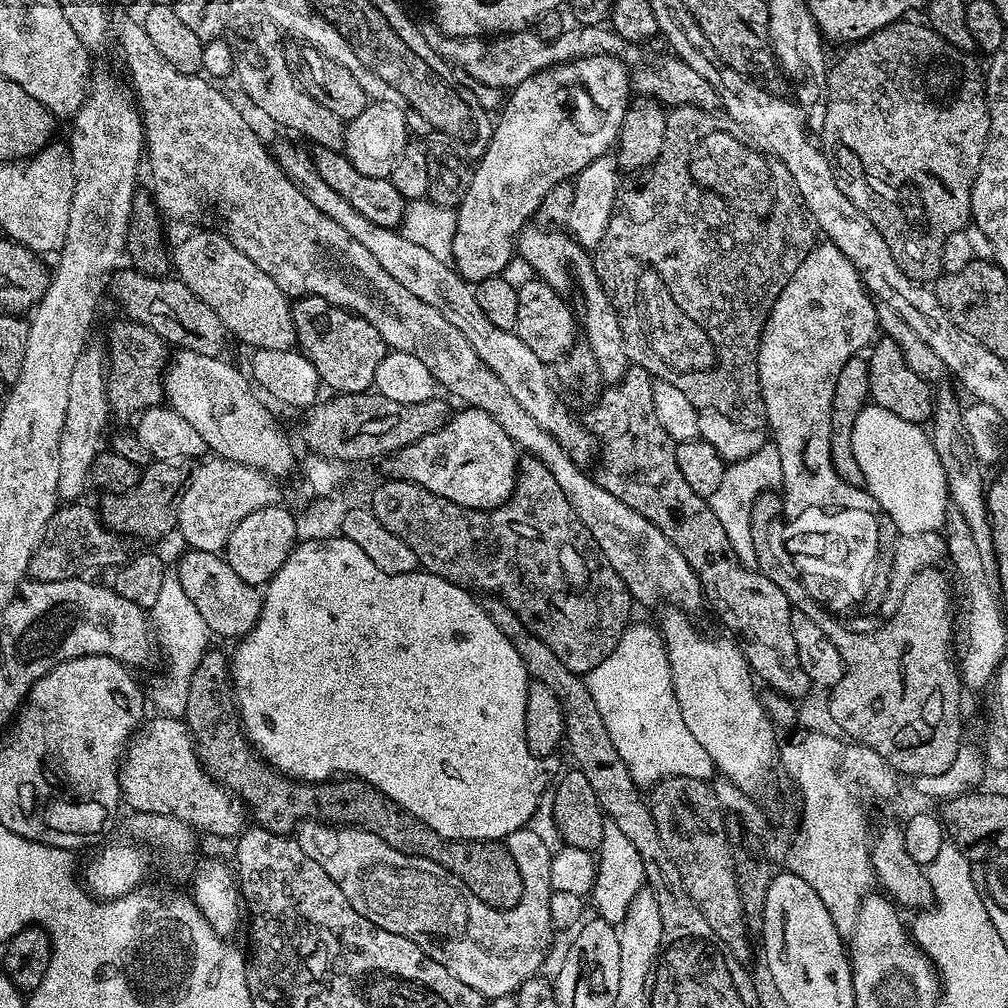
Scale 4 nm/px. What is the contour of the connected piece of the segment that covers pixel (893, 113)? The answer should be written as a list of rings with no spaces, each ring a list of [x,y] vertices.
[[[901,18],[893,24],[887,24],[885,28],[874,30],[866,38],[855,41],[852,48],[837,64],[831,65],[828,74],[828,95],[824,101],[826,114],[824,115],[824,131],[822,133],[822,148],[830,158],[838,158],[838,152],[848,150],[856,158],[860,166],[868,166],[868,170],[880,170],[880,168],[892,168],[892,170],[906,170],[908,174],[908,184],[912,184],[912,204],[860,204],[858,210],[874,222],[874,226],[886,238],[890,250],[899,258],[913,273],[929,272],[932,278],[939,277],[942,269],[940,267],[940,255],[942,246],[946,244],[946,238],[950,234],[965,231],[969,227],[972,215],[972,187],[974,178],[980,169],[980,163],[984,157],[984,147],[988,141],[988,131],[990,130],[990,114],[988,113],[988,89],[986,87],[986,76],[976,65],[976,60],[965,49],[958,46],[950,46],[946,38],[942,38],[934,29],[928,27],[927,23],[915,24],[912,18]]]

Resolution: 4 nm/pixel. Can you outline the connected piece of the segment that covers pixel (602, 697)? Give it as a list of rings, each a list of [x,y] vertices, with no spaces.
[[[629,625],[618,646],[586,674],[587,688],[614,742],[614,750],[632,771],[637,785],[655,785],[670,776],[705,782],[714,776],[710,754],[690,732],[678,706],[672,666],[663,633],[655,625]]]

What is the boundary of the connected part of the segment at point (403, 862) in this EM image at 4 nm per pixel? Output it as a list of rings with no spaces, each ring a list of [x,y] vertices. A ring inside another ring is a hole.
[[[306,820],[295,829],[294,839],[307,856],[314,858],[314,862],[318,862],[318,866],[330,874],[354,910],[374,922],[374,926],[390,930],[390,934],[410,938],[410,942],[417,944],[431,960],[446,966],[446,970],[450,970],[460,982],[466,982],[466,986],[478,990],[484,997],[511,996],[522,986],[522,982],[543,969],[540,967],[548,956],[548,947],[554,935],[550,918],[550,898],[553,894],[551,860],[554,852],[542,842],[542,838],[538,838],[538,834],[534,834],[531,826],[520,828],[510,837],[510,851],[524,879],[524,893],[512,908],[502,909],[486,906],[486,902],[477,898],[453,869],[444,868],[426,858],[407,856],[405,852],[394,850],[394,846],[382,842],[382,838],[363,832],[361,828],[335,828],[327,822]]]

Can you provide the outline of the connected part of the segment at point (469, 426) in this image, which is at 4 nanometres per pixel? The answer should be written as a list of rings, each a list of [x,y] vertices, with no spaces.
[[[464,406],[461,409],[461,412],[453,411],[447,422],[434,430],[434,434],[426,434],[426,438],[391,453],[386,460],[387,475],[397,480],[414,482],[442,498],[450,498],[450,502],[462,508],[496,508],[508,501],[516,485],[517,445],[513,444],[506,430],[502,430],[502,426],[498,426],[498,422],[494,422],[494,418],[481,408]]]

